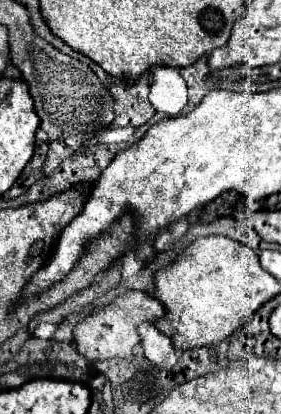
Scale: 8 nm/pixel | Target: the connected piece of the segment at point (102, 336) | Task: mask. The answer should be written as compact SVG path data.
M128 290L124 296L118 296L108 308L102 308L94 314L90 314L86 320L82 320L74 328L74 346L76 350L88 358L88 360L104 360L104 358L126 358L132 360L140 350L140 336L138 326L140 324L154 324L156 320L164 318L166 308L162 308L162 302L154 296L138 290Z

